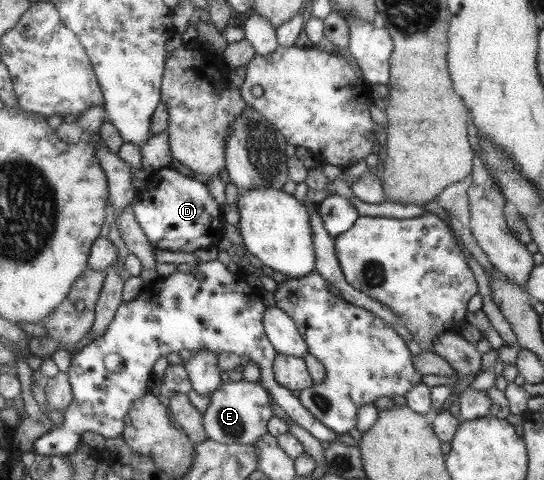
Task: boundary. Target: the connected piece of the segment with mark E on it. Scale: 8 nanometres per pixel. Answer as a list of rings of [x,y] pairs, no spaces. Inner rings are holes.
[[[240,381],[221,382],[217,390],[210,396],[203,416],[203,424],[207,438],[221,444],[253,445],[268,433],[268,422],[273,418],[271,396],[260,382]]]

